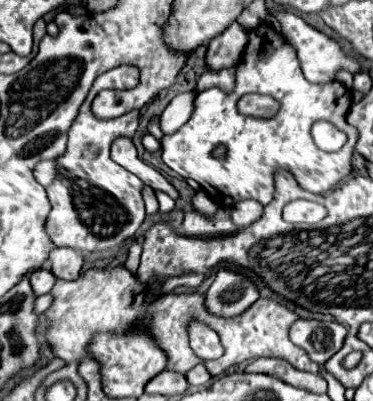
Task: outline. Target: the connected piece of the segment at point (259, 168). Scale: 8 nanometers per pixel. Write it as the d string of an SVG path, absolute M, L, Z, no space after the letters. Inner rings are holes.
M267 23L249 33L251 41L237 67L237 85L231 95L211 87L195 97L193 117L175 133L163 135L163 161L183 179L197 179L207 195L218 197L224 206L241 199L255 199L263 206L274 195L274 171L289 169L299 177L299 185L311 193L325 193L351 173L351 151L357 141L357 131L345 121L351 105L351 93L337 81L313 85L309 83L297 59L295 49ZM245 93L271 95L281 103L277 117L255 119L237 111L237 101ZM315 121L329 121L347 135L347 143L333 153L321 151L311 139ZM223 145L225 157L217 159L213 149Z

